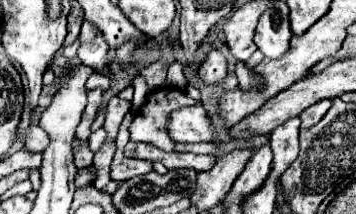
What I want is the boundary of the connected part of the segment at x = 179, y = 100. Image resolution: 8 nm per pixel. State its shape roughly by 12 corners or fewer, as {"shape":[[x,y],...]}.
{"shape":[[177,88],[149,94],[129,126],[133,142],[173,152],[173,110],[199,104]]}

